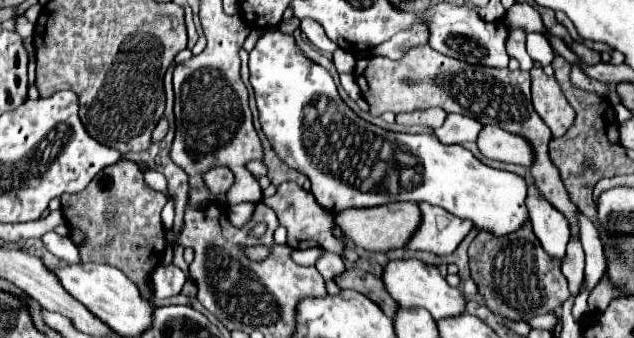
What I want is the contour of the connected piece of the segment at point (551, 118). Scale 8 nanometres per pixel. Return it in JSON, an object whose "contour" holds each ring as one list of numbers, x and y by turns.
{"contour":[[539,66,539,72,533,72,531,92,533,92,535,112,551,128,553,138,563,136,571,128,571,124,573,124,575,112,569,106,567,98,563,96,555,76,547,76,543,72,543,68]]}

